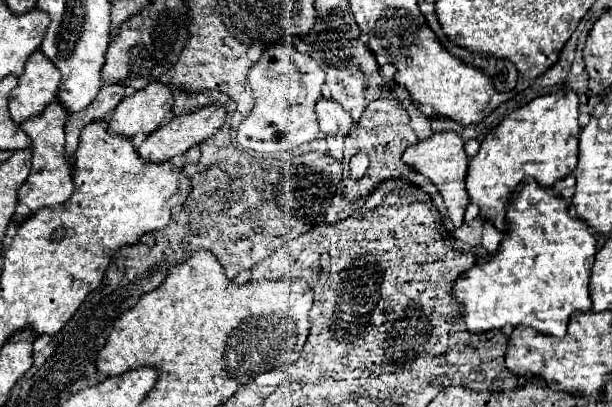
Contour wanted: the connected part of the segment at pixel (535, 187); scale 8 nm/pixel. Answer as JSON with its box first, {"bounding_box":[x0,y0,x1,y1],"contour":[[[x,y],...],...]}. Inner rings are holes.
{"bounding_box":[454,178,596,336],"contour":[[[526,178],[506,212],[506,236],[496,254],[480,258],[468,272],[454,282],[454,298],[462,306],[466,326],[474,334],[502,330],[504,326],[532,326],[542,334],[564,336],[572,312],[592,308],[588,294],[590,268],[596,256],[596,238],[588,224],[568,214],[568,204],[552,188],[540,186],[534,178]]]}

